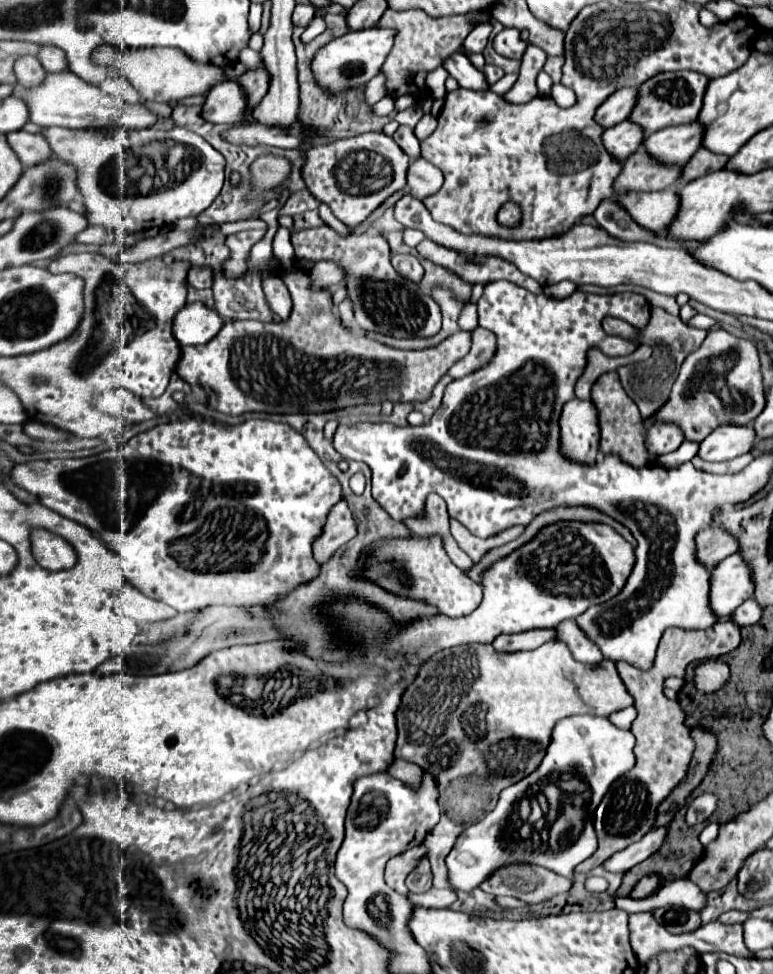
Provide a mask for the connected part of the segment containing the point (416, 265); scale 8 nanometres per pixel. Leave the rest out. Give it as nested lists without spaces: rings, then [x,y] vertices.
[[[393,255],[393,267],[407,280],[421,283],[423,279],[423,267],[413,255]]]

